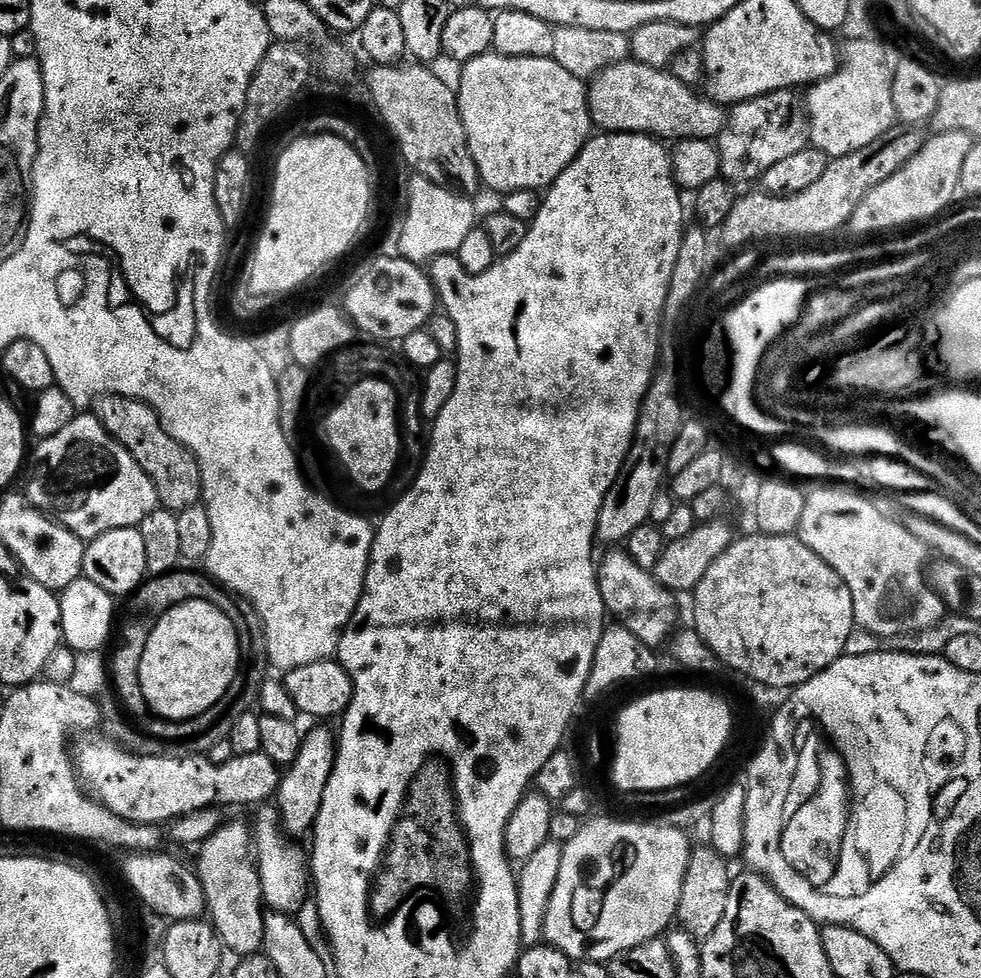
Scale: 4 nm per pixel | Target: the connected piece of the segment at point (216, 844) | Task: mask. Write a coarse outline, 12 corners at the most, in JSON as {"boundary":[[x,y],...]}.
{"boundary":[[253,829],[199,845],[206,916],[233,957],[264,946]]}

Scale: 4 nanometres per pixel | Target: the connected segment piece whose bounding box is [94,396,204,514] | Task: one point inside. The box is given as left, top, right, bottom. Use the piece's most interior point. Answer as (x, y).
(135, 426)

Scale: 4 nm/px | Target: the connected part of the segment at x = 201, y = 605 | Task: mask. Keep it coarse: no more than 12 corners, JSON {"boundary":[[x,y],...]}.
{"boundary":[[206,600],[151,625],[138,692],[194,719],[242,668],[242,636]]}

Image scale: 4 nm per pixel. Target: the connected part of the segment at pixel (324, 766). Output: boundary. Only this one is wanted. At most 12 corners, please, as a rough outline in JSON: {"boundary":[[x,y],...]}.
{"boundary":[[303,733],[274,807],[289,837],[316,827],[338,736]]}

